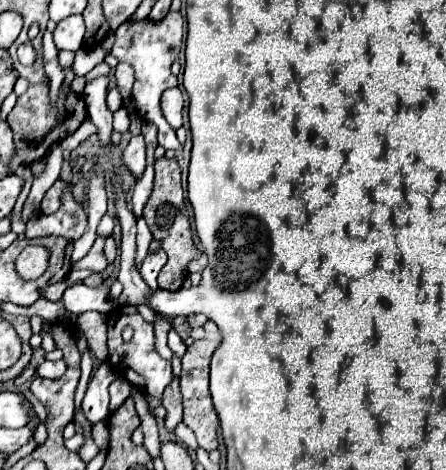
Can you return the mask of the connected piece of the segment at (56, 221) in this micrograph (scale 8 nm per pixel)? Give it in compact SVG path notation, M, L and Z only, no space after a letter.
M64 191L64 199L60 199L60 211L54 215L35 215L26 223L26 237L46 237L46 235L58 235L70 241L76 241L82 237L87 228L87 216L84 208L68 191Z

